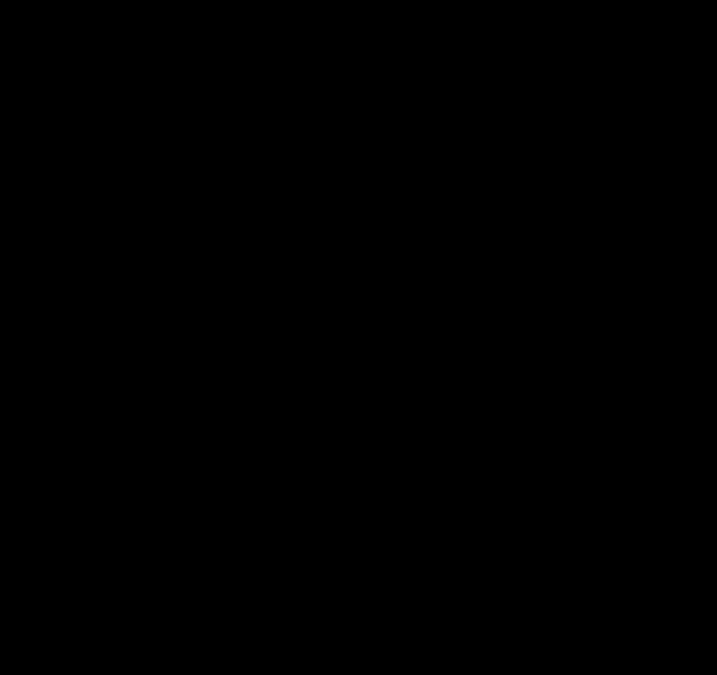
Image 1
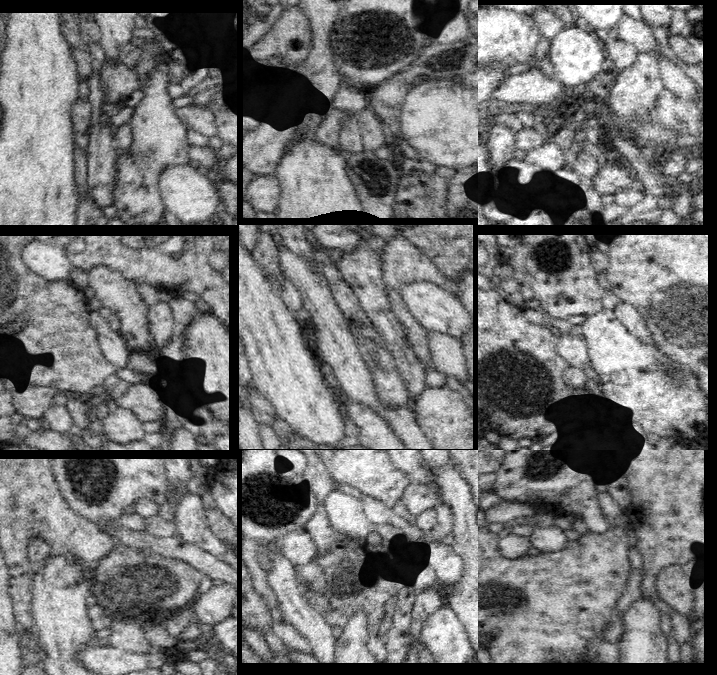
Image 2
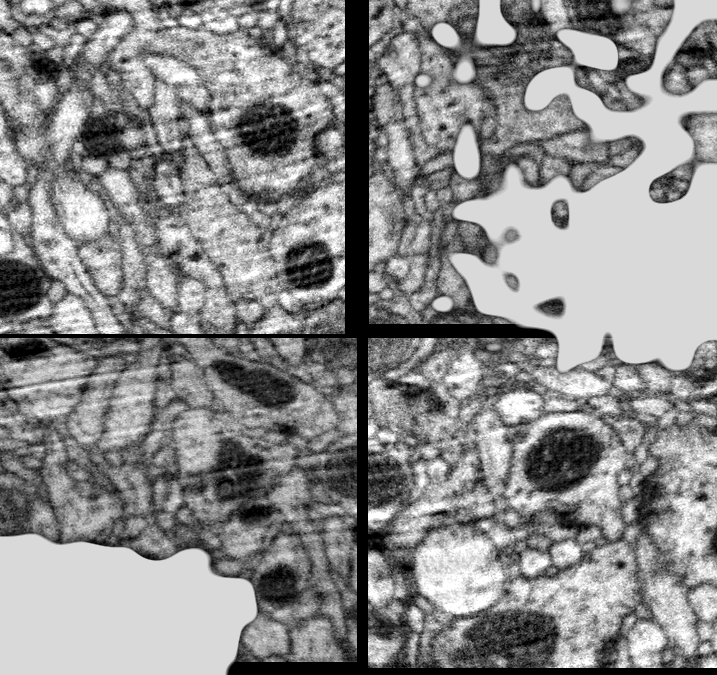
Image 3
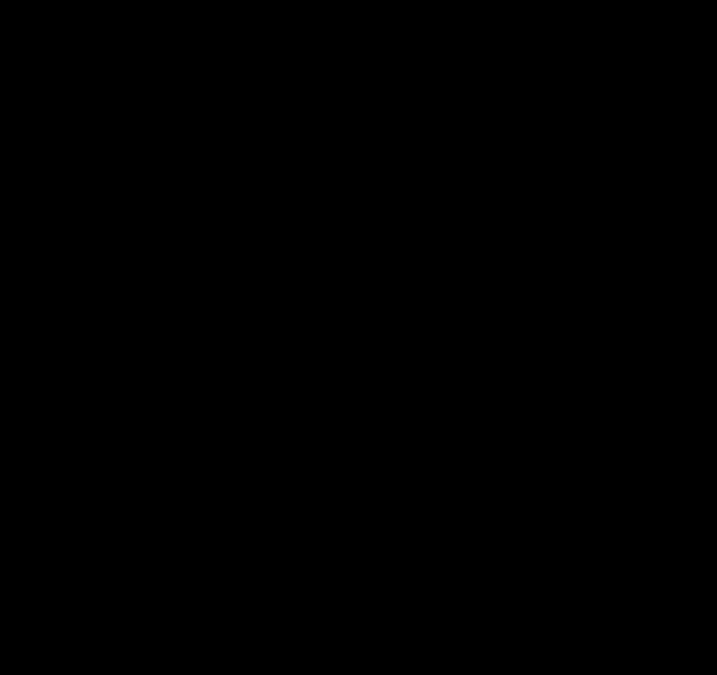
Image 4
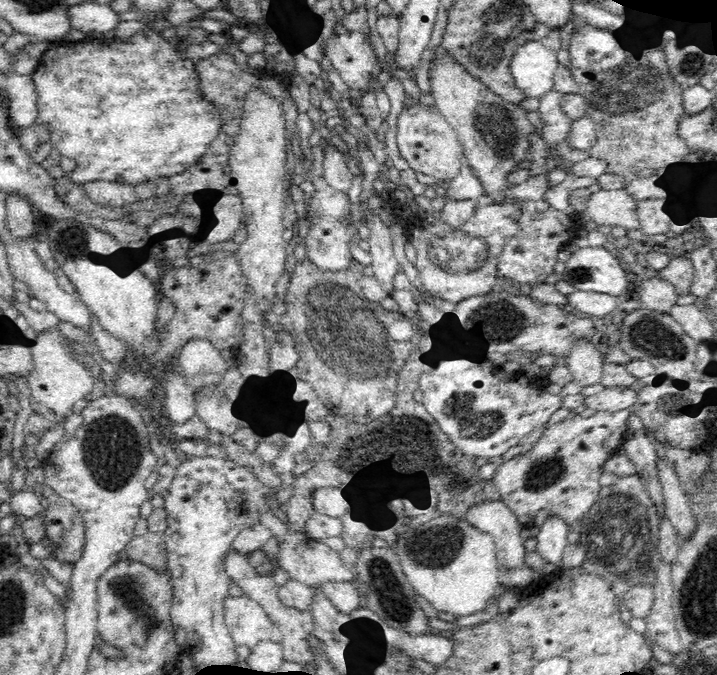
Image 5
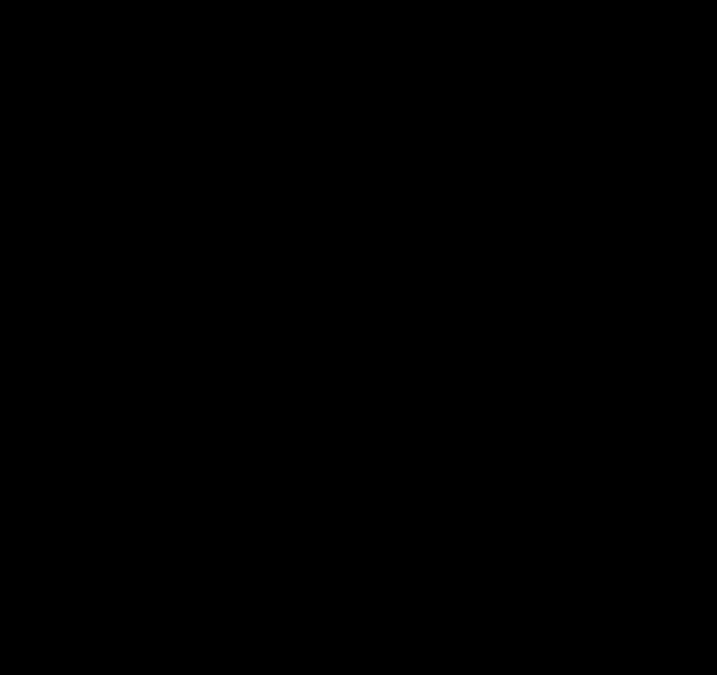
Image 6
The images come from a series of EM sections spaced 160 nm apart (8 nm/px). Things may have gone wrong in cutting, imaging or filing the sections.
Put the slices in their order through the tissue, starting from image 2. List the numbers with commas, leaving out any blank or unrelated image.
2, 3, 5

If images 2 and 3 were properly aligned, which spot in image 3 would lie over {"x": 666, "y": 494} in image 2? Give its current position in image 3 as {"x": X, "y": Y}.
{"x": 683, "y": 500}

